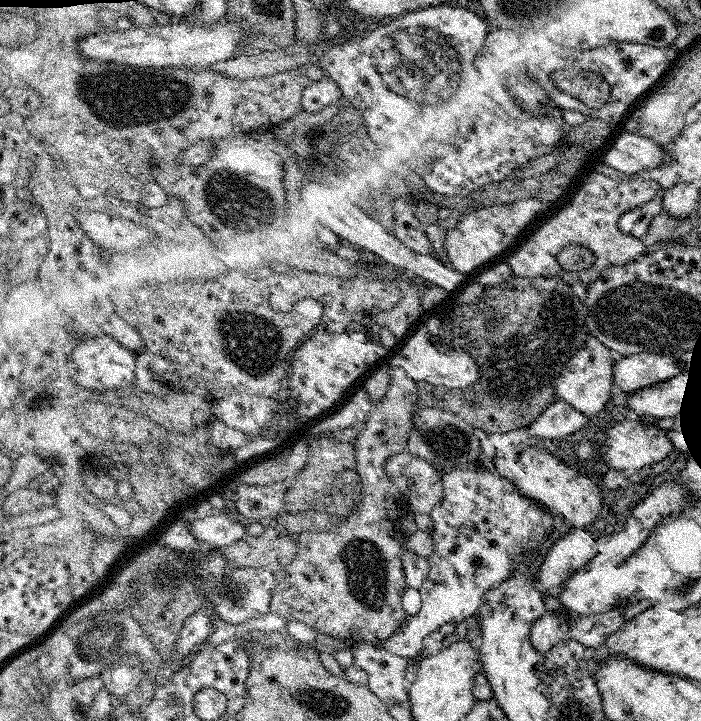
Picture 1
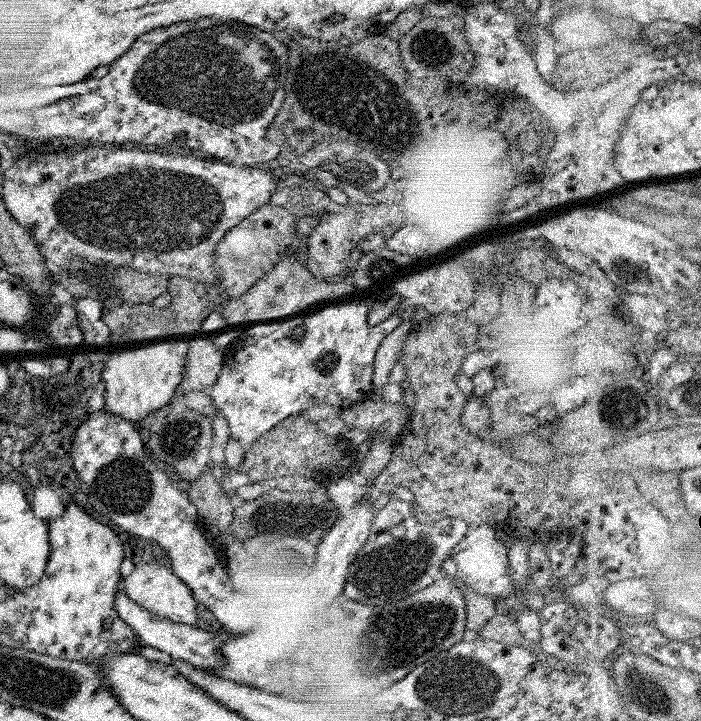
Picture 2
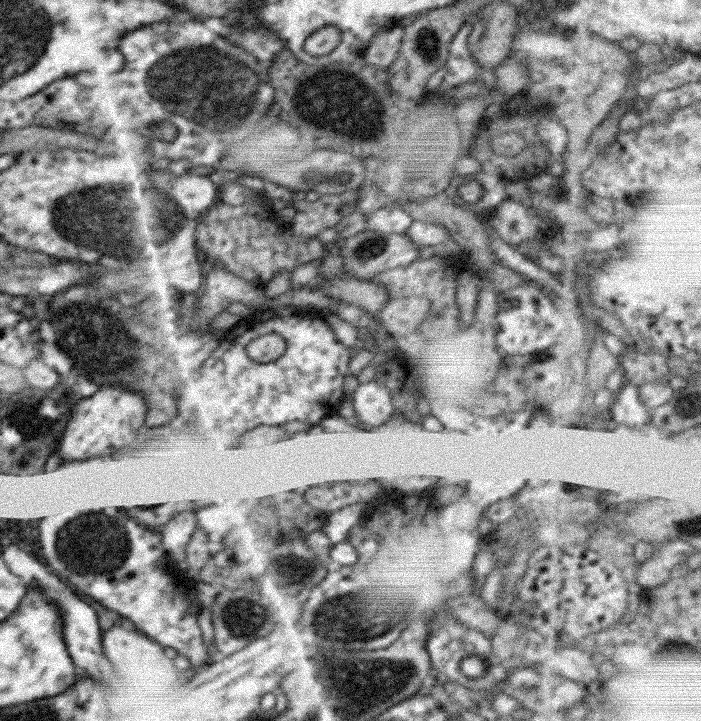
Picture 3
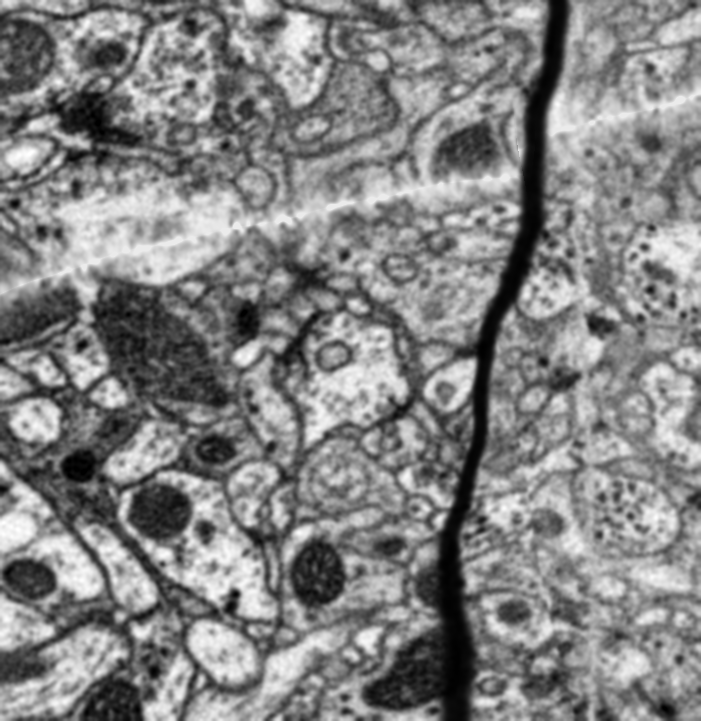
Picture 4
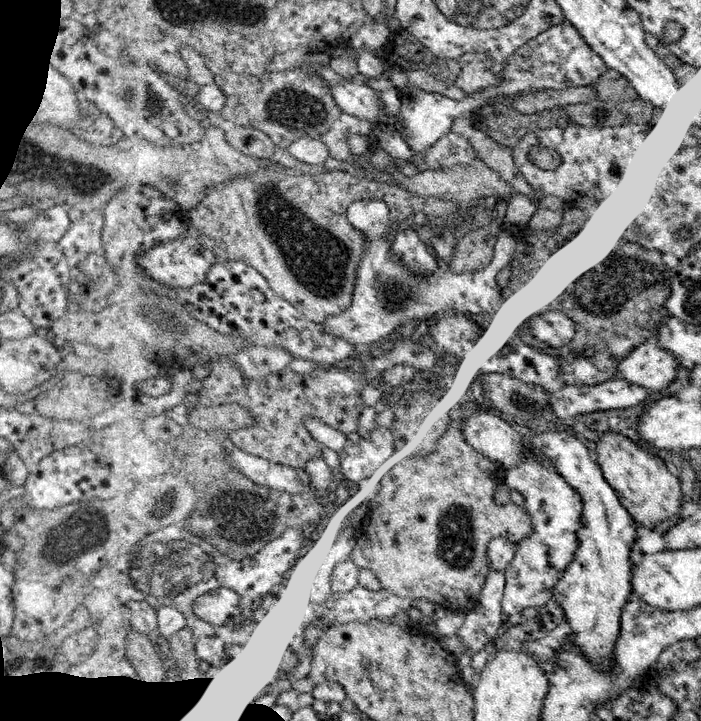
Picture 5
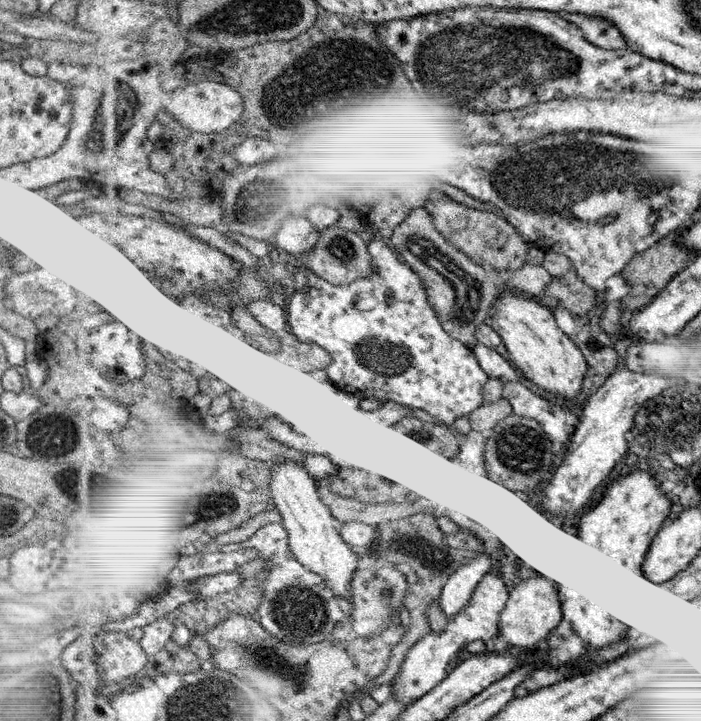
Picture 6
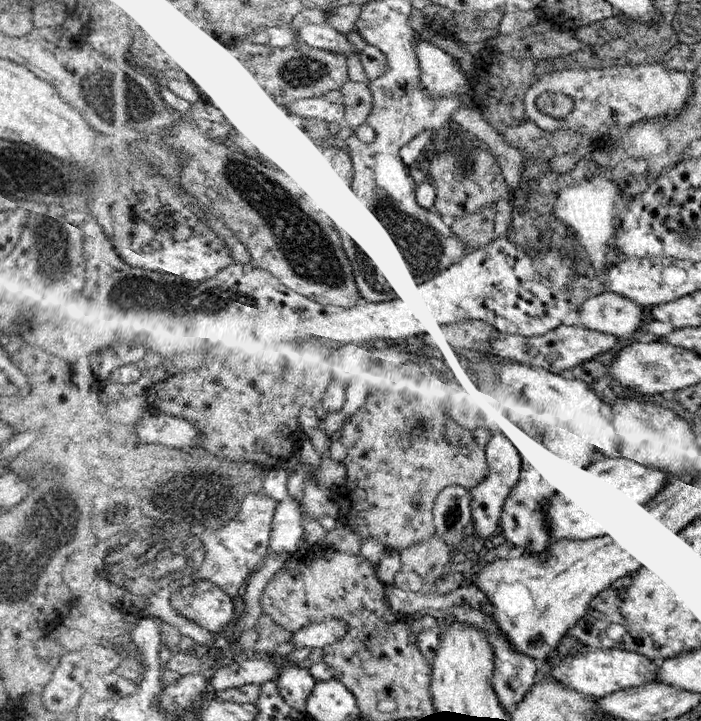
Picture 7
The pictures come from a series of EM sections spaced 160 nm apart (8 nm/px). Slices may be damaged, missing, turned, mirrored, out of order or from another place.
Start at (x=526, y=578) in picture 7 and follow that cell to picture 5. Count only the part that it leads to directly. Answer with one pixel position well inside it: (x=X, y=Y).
(x=577, y=687)

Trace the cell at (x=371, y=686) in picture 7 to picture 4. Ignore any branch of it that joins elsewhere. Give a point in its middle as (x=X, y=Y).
(x=415, y=699)

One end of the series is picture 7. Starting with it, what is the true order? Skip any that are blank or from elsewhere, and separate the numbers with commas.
7, 5, 1, 4, 3, 2, 6

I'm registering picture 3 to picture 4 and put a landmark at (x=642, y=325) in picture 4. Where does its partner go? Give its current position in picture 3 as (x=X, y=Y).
(x=622, y=361)

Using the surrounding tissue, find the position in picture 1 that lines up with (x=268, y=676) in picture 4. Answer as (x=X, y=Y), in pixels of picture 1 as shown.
(x=419, y=686)

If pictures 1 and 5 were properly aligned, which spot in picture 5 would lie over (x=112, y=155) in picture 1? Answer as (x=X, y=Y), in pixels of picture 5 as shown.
(x=179, y=62)

